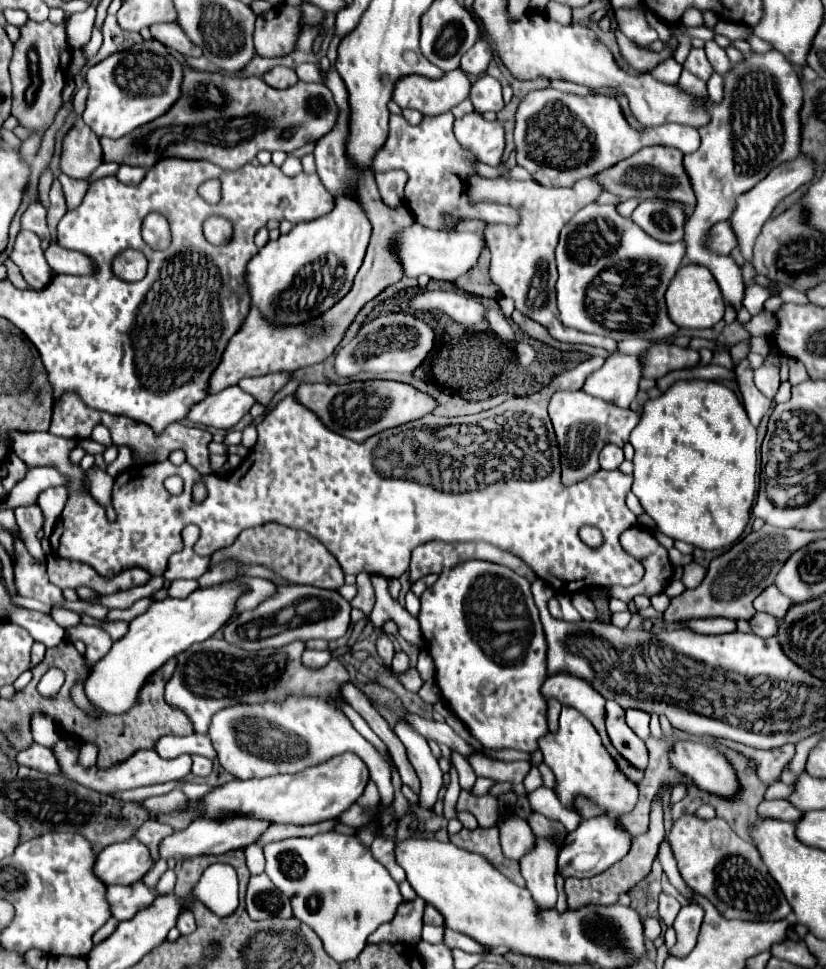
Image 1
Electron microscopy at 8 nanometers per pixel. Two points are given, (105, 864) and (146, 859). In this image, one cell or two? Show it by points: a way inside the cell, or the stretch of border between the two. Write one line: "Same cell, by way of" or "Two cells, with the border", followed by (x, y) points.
Same cell, by way of (119, 852), (145, 853)

